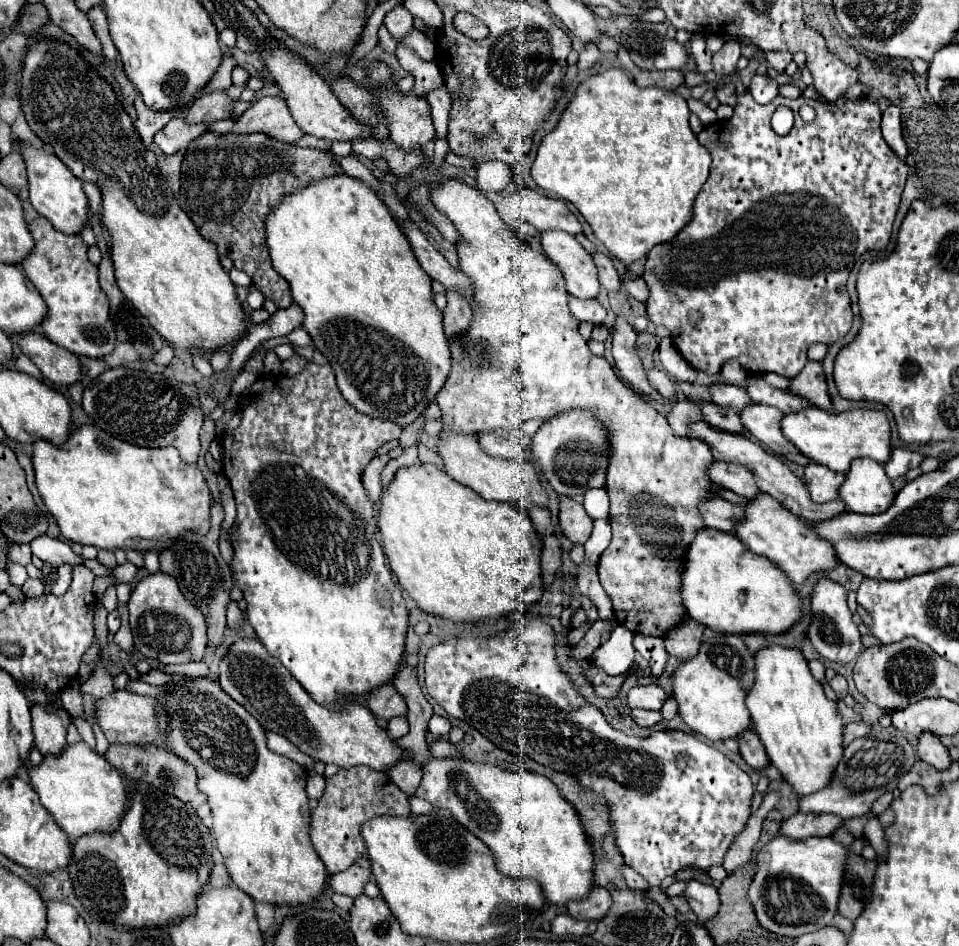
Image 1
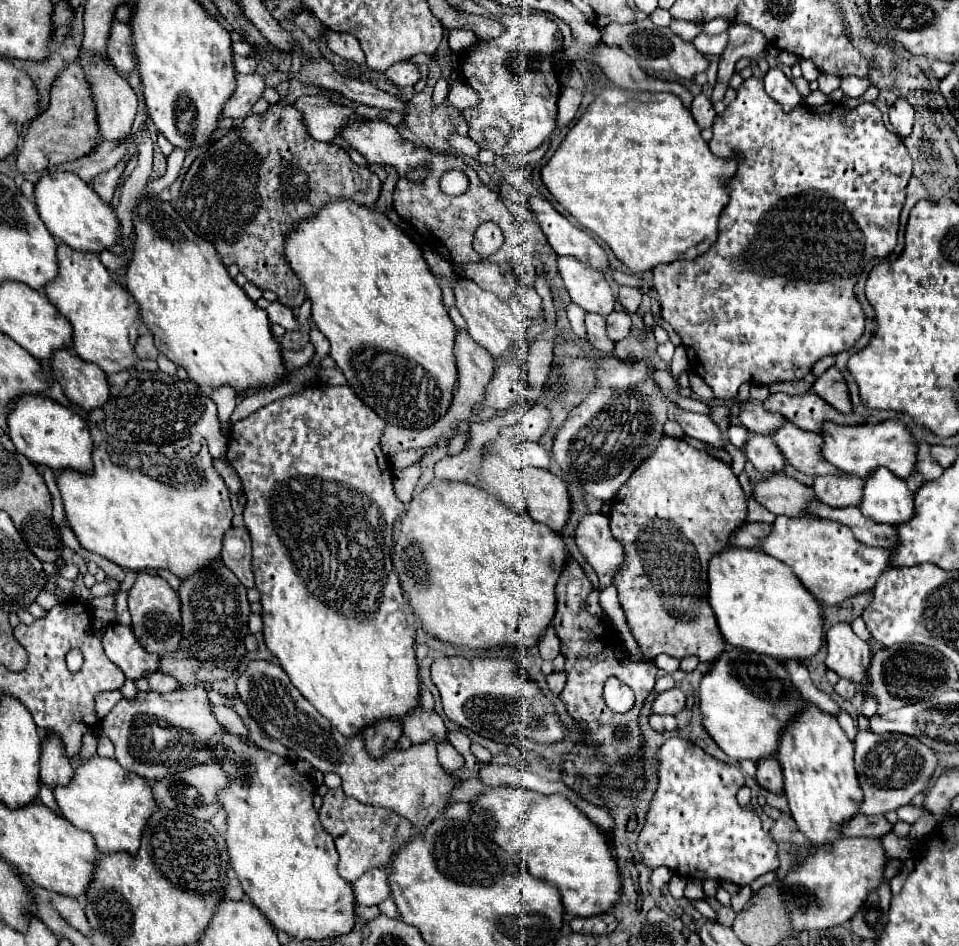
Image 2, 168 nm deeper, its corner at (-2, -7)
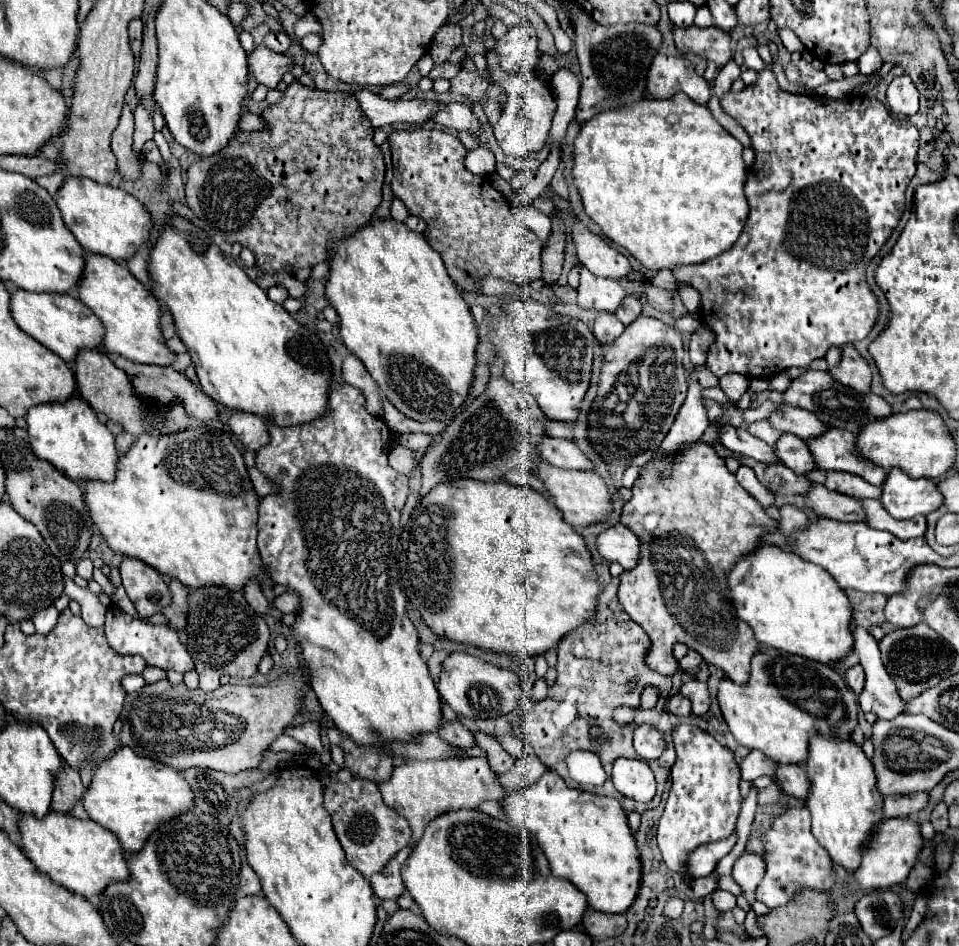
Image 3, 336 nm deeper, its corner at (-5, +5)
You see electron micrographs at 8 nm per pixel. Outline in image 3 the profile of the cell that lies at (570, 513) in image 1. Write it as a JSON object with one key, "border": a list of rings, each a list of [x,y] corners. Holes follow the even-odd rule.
{"border":[[[615,524],[599,534],[597,548],[607,562],[619,562],[625,570],[635,568],[639,562],[639,538],[623,524]]]}

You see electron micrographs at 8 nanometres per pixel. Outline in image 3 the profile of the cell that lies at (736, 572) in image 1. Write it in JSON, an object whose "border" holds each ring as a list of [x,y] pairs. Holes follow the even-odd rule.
{"border":[[[761,546],[757,552],[743,556],[727,580],[737,616],[741,616],[753,628],[753,634],[761,644],[803,658],[813,658],[815,662],[829,666],[837,664],[853,650],[853,608],[849,604],[849,598],[841,586],[829,578],[829,572],[821,570],[817,564],[805,562],[803,558],[797,558],[797,554],[777,546]]]}

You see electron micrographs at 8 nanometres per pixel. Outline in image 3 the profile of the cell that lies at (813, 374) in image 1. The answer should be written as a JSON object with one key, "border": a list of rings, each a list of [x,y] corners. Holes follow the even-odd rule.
{"border":[[[853,344],[843,346],[843,358],[841,362],[829,370],[833,378],[837,378],[841,384],[853,388],[855,392],[869,392],[871,390],[871,368],[865,362],[865,358],[855,350]]]}

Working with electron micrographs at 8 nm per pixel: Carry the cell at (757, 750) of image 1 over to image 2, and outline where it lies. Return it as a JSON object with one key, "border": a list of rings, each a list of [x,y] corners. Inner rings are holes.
{"border":[[[774,756],[770,758],[760,758],[756,762],[756,782],[770,790],[770,792],[782,792],[784,784],[782,784],[782,770],[780,770],[780,764]]]}

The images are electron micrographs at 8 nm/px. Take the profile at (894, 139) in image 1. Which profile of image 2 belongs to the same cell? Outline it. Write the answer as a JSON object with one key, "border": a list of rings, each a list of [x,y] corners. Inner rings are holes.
{"border":[[[896,100],[888,112],[890,116],[890,124],[894,128],[894,132],[900,136],[900,138],[906,138],[910,136],[912,132],[912,124],[914,124],[914,108],[906,102],[906,100]]]}

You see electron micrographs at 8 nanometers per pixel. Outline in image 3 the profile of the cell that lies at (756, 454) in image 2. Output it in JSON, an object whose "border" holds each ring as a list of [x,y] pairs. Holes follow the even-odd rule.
{"border":[[[783,434],[775,444],[775,452],[779,460],[795,474],[807,474],[811,470],[819,470],[819,466],[813,462],[813,454],[809,454],[809,446],[805,446],[805,440],[793,434]]]}

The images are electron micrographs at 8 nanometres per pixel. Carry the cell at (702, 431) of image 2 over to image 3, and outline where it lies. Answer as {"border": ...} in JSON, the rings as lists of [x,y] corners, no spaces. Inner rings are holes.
{"border":[[[723,426],[723,430],[719,430],[719,440],[727,450],[731,450],[735,454],[749,456],[763,464],[779,464],[779,458],[777,458],[777,454],[773,454],[773,448],[745,430],[739,430],[733,426]]]}

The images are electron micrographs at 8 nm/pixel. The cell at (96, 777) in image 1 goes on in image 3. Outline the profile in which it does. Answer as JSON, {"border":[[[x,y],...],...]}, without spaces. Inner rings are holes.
{"border":[[[123,746],[97,766],[81,804],[91,820],[109,828],[121,840],[125,852],[135,854],[145,846],[161,822],[169,822],[169,818],[177,818],[177,814],[185,814],[193,808],[193,790],[189,790],[189,784],[177,770],[143,758],[129,746]]]}

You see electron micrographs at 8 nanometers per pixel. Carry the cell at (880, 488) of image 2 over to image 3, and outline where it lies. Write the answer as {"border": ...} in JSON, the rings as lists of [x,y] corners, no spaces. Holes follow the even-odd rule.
{"border":[[[891,470],[885,484],[881,504],[893,518],[909,520],[917,514],[931,514],[943,504],[937,484],[927,478],[909,478],[903,470]]]}

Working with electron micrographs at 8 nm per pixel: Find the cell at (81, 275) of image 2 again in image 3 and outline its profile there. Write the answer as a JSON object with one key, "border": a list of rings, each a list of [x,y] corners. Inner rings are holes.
{"border":[[[89,254],[85,262],[85,276],[77,288],[77,298],[87,304],[105,324],[107,334],[103,340],[105,352],[115,352],[131,362],[171,366],[175,352],[165,344],[161,332],[161,308],[149,288],[145,288],[127,266],[107,258]]]}

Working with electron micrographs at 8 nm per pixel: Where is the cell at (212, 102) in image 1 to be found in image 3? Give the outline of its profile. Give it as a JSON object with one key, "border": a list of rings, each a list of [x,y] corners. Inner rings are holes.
{"border":[[[257,46],[251,54],[249,54],[249,72],[251,76],[265,84],[267,88],[277,88],[283,80],[285,72],[291,72],[291,68],[295,66],[295,58],[289,54],[279,54],[269,50],[267,46]]]}

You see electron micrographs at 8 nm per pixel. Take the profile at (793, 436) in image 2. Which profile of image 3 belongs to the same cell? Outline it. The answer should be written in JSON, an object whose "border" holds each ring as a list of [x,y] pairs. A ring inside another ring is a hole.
{"border":[[[829,428],[823,436],[809,440],[807,446],[813,452],[819,468],[825,472],[851,472],[875,486],[881,486],[881,482],[885,482],[887,470],[873,466],[873,462],[865,462],[865,458],[861,458],[861,454],[853,450],[853,434],[847,430]]]}

